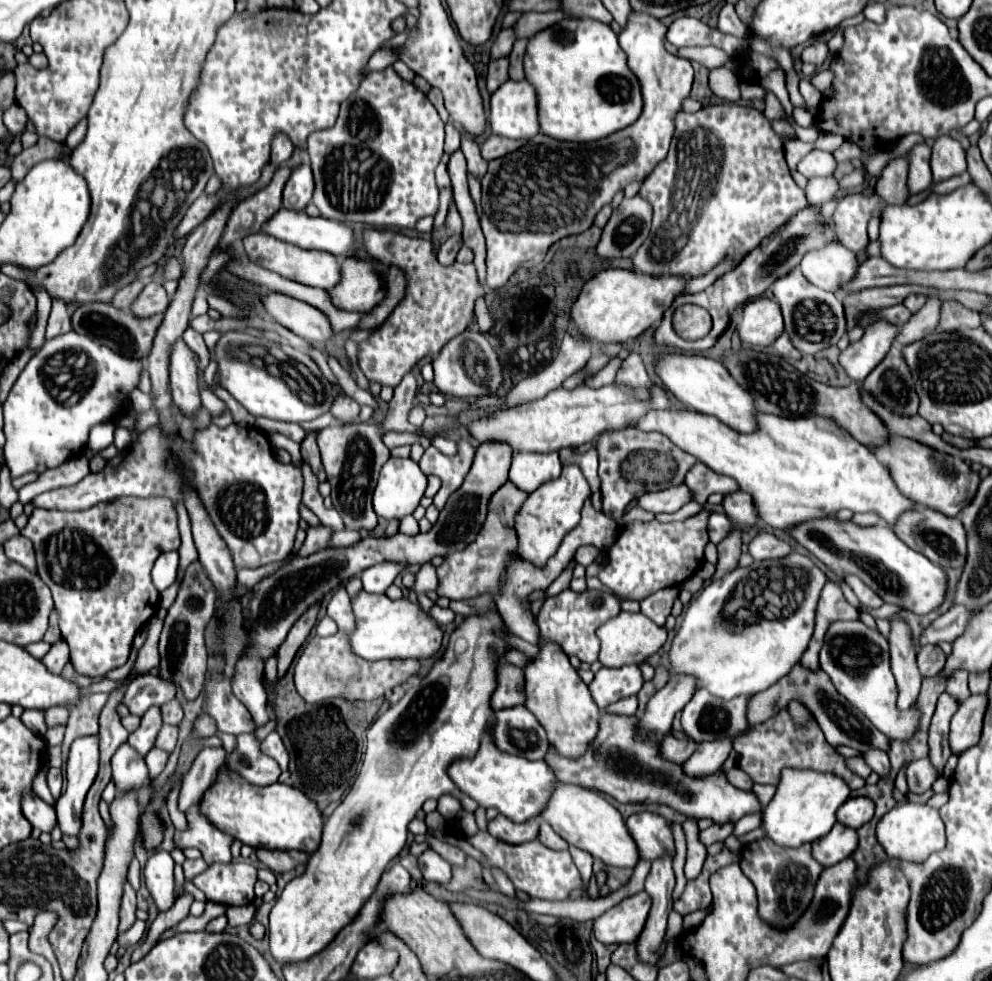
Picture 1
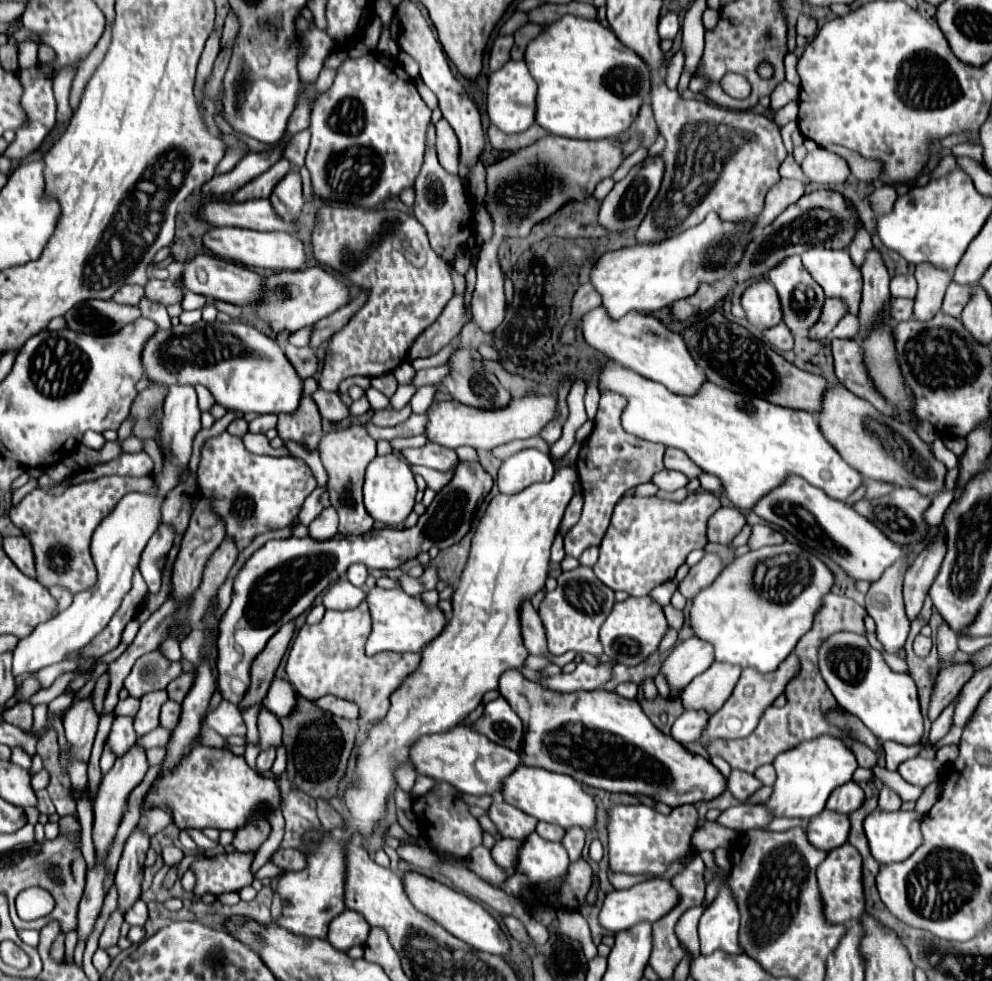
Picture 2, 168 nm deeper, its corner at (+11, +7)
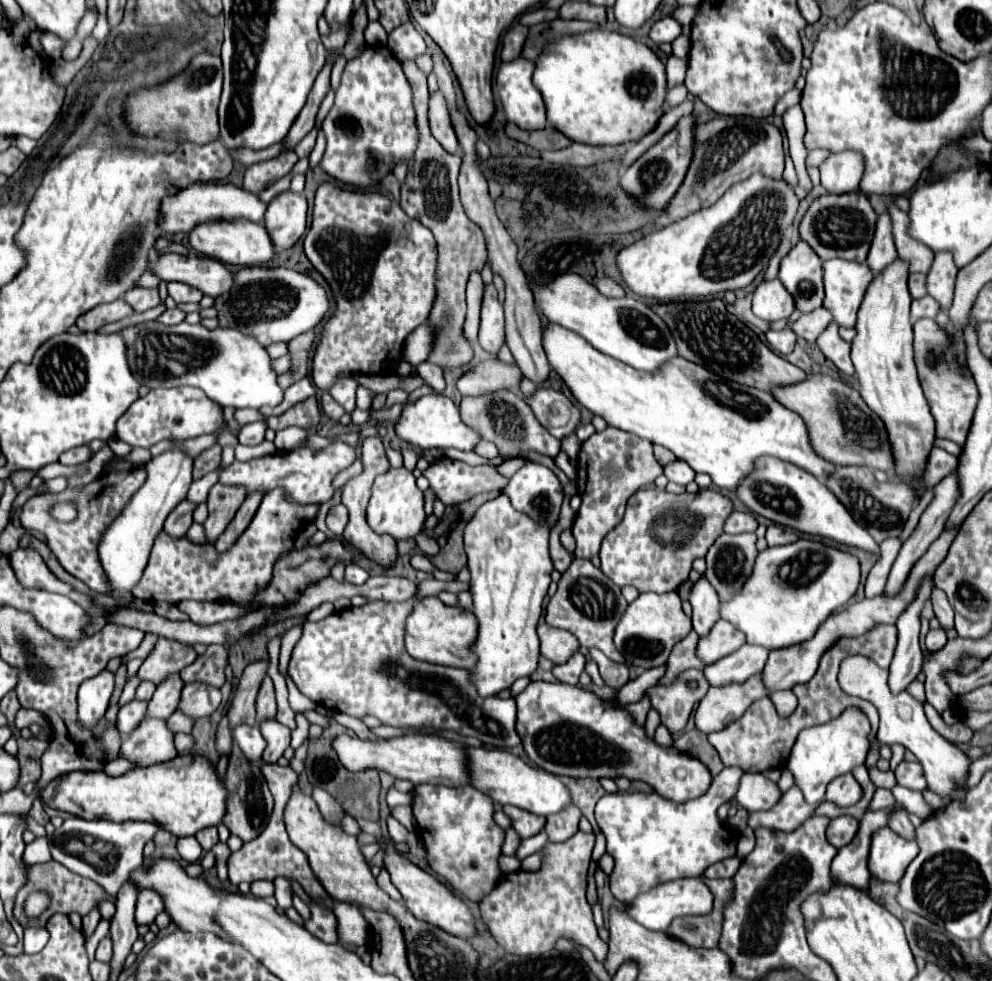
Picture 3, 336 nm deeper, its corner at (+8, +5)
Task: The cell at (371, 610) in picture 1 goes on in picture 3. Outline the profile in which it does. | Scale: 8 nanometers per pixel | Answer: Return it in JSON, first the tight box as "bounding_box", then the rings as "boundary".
{"bounding_box":[406,596,478,668],"boundary":[[[432,596],[432,598],[424,598],[422,602],[416,602],[414,612],[408,616],[406,648],[408,654],[418,660],[426,660],[442,666],[472,668],[476,664],[476,656],[472,654],[476,632],[478,632],[478,622],[474,612],[464,610],[460,606],[446,606],[436,596]]]}

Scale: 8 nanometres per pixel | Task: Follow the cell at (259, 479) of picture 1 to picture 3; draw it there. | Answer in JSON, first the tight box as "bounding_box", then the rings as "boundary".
{"bounding_box":[220,440,356,504],"boundary":[[[332,440],[326,448],[322,450],[310,450],[310,448],[300,448],[292,450],[288,454],[276,454],[276,456],[264,456],[264,458],[254,458],[248,462],[232,462],[222,474],[220,482],[222,484],[242,484],[246,486],[248,492],[260,488],[264,492],[270,492],[276,486],[282,486],[288,492],[288,498],[300,504],[322,504],[328,502],[334,494],[332,480],[334,476],[348,468],[356,460],[356,450],[342,442],[342,440]]]}

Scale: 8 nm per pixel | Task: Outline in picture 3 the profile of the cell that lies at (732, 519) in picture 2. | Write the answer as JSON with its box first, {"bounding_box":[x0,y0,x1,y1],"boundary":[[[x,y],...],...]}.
{"bounding_box":[724,512,758,534],"boundary":[[[732,512],[724,524],[724,532],[740,534],[740,532],[754,532],[758,528],[756,518],[750,512]]]}

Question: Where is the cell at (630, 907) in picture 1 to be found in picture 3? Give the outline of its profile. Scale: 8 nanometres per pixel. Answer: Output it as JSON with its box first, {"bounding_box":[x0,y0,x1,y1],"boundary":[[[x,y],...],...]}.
{"bounding_box":[628,878,712,930],"boundary":[[[682,878],[668,884],[660,884],[650,892],[644,892],[632,904],[628,904],[628,914],[638,920],[648,930],[666,930],[678,916],[704,916],[712,912],[712,892],[702,882],[702,878]]]}

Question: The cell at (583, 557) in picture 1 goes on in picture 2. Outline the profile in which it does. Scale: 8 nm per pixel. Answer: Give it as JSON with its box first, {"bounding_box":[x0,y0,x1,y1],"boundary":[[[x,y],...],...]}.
{"bounding_box":[565,390,665,558],"boundary":[[[601,390],[599,410],[595,416],[595,428],[593,428],[591,436],[583,442],[579,458],[577,458],[577,474],[581,480],[585,504],[583,504],[581,520],[565,536],[567,556],[579,558],[585,548],[599,546],[601,538],[607,532],[613,506],[621,500],[621,496],[627,490],[649,482],[653,474],[657,474],[665,468],[663,466],[665,446],[641,440],[639,436],[625,432],[621,426],[623,410],[625,410],[625,396],[611,392],[611,390]]]}

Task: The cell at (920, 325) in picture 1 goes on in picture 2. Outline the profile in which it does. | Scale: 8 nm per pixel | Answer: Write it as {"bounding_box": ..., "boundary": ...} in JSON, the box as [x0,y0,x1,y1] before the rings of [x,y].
{"bounding_box":[913,264,951,320],"boundary":[[[919,264],[915,268],[915,278],[919,284],[919,290],[915,296],[913,318],[929,320],[941,310],[941,302],[951,282],[951,274],[941,268],[935,268],[933,264]]]}

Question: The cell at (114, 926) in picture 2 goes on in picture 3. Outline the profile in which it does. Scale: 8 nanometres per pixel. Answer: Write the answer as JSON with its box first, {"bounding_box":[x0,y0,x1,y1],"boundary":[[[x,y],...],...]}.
{"bounding_box":[96,938,112,962],"boundary":[[[104,938],[96,950],[96,960],[100,962],[110,962],[112,958],[112,940],[110,938]]]}

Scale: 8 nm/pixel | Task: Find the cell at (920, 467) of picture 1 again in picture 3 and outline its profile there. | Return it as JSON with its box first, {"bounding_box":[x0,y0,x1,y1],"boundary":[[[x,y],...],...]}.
{"bounding_box":[770,374,892,472],"boundary":[[[810,374],[808,380],[804,378],[792,386],[776,386],[770,390],[770,394],[784,408],[790,408],[804,420],[810,446],[820,458],[836,466],[856,464],[892,472],[890,442],[884,422],[866,406],[858,390],[848,386],[844,380],[832,378],[830,374]]]}

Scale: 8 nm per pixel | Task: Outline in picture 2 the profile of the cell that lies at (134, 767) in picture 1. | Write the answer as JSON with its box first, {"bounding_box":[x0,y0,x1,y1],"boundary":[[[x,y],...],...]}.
{"bounding_box":[107,716,137,758],"boundary":[[[115,716],[113,720],[113,728],[111,734],[107,738],[107,746],[109,750],[121,758],[123,754],[129,752],[129,748],[137,742],[137,734],[133,730],[133,718],[125,718],[125,716]]]}

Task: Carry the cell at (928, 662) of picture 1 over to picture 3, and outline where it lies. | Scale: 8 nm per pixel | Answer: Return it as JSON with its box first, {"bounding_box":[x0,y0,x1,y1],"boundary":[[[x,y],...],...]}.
{"bounding_box":[926,628,946,652],"boundary":[[[942,628],[928,632],[928,636],[926,636],[926,648],[930,652],[934,652],[938,648],[944,648],[944,644],[946,644],[946,632]]]}

